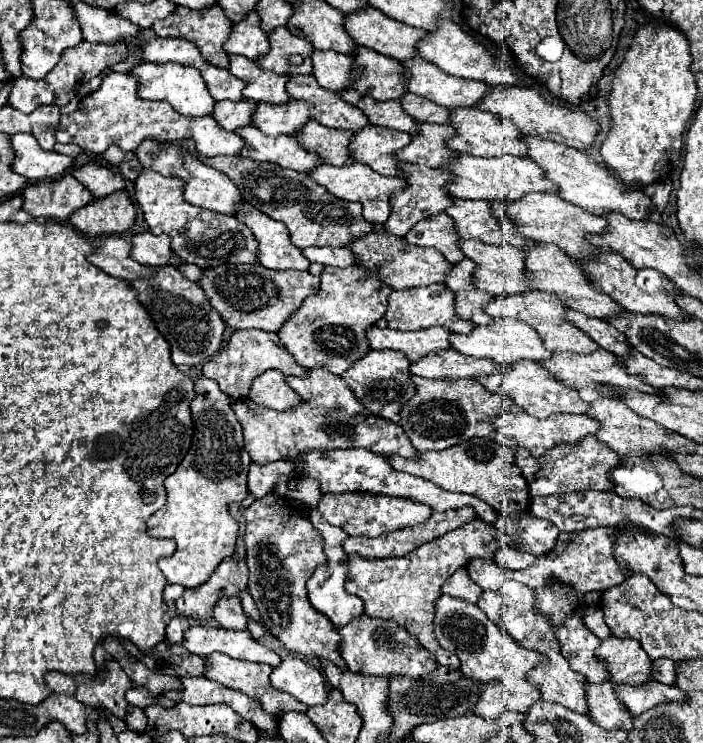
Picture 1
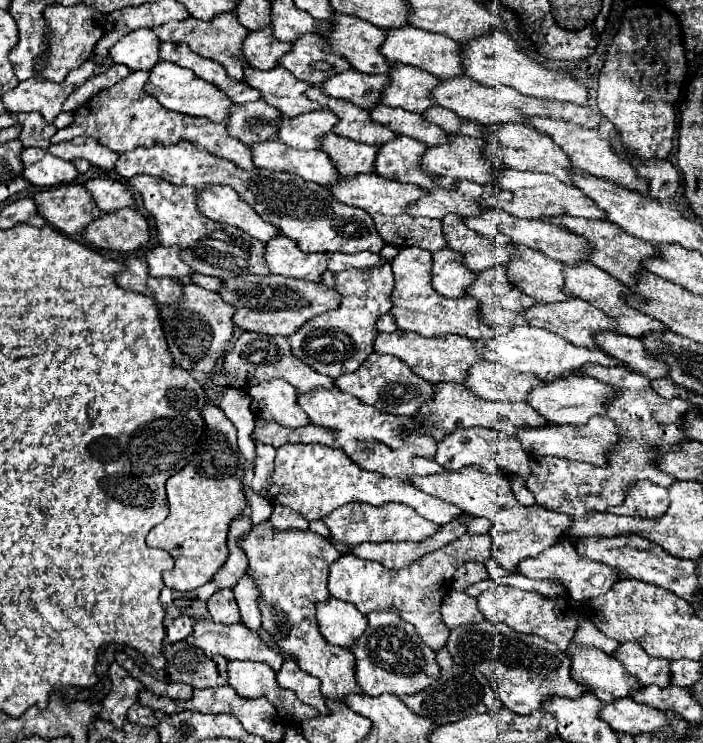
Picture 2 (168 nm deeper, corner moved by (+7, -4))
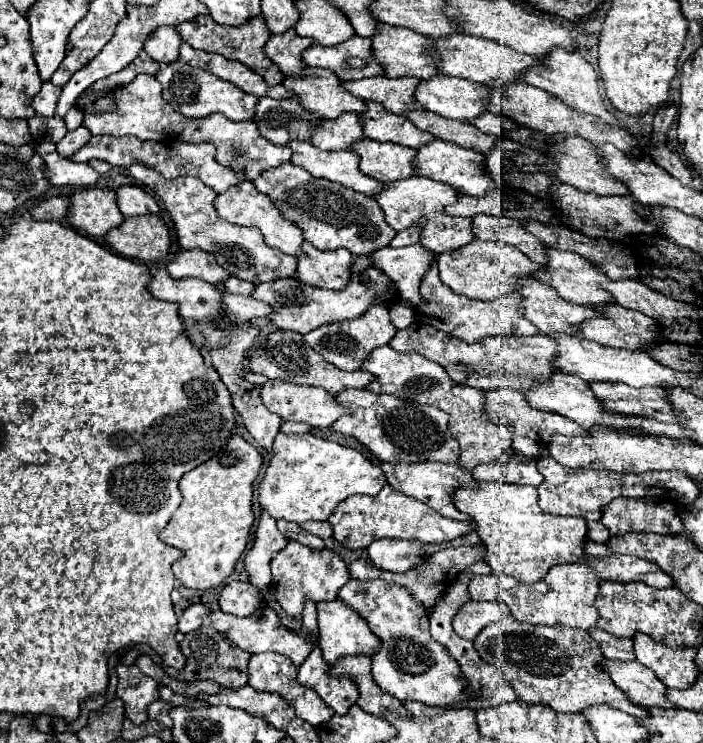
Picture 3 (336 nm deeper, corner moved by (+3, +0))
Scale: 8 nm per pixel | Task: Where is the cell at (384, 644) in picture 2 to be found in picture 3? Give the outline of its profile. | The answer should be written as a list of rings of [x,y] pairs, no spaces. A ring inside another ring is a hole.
[[[349,580],[337,594],[339,600],[355,600],[355,612],[367,620],[371,632],[381,640],[381,652],[373,656],[373,678],[383,692],[389,692],[397,700],[417,700],[427,706],[447,706],[469,702],[467,680],[463,678],[459,664],[449,656],[429,634],[429,616],[425,606],[411,596],[405,586],[373,580]]]

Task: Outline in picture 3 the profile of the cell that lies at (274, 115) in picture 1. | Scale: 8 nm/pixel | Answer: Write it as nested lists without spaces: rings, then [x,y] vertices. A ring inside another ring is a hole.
[[[347,112],[335,120],[325,120],[323,128],[315,132],[311,144],[323,150],[351,150],[351,144],[365,138],[361,116],[355,112]]]

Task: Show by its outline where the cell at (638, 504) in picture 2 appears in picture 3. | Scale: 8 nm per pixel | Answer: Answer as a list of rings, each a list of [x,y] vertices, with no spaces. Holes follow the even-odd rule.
[[[613,500],[603,508],[601,524],[609,530],[609,536],[621,536],[627,532],[655,532],[655,534],[679,534],[683,530],[683,522],[679,518],[675,504],[641,504],[645,500],[635,500],[633,504],[621,504],[621,500]]]

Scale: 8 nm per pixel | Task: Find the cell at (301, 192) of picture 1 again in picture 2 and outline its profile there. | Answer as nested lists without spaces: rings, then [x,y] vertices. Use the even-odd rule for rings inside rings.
[[[177,142],[177,144],[159,144],[153,148],[135,148],[131,152],[123,152],[119,154],[119,160],[115,164],[115,172],[121,174],[123,178],[133,178],[137,174],[151,174],[163,180],[171,180],[173,184],[179,186],[191,186],[191,188],[203,188],[207,184],[227,184],[231,186],[235,192],[239,192],[239,196],[243,198],[243,202],[247,202],[265,222],[271,222],[281,234],[287,234],[291,240],[297,242],[297,246],[303,252],[347,252],[347,254],[355,254],[355,252],[379,252],[385,242],[383,238],[377,234],[375,224],[371,220],[371,216],[365,210],[347,206],[337,202],[331,192],[325,186],[319,186],[315,182],[305,182],[299,176],[291,176],[285,172],[269,172],[263,168],[255,168],[255,170],[243,170],[239,166],[235,166],[233,162],[227,162],[223,158],[217,158],[205,150],[199,150],[187,142]]]

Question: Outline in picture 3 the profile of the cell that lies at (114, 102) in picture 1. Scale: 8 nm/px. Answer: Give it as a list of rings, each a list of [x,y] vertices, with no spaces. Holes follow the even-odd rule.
[[[139,74],[137,80],[131,84],[125,84],[115,90],[117,108],[115,112],[109,112],[107,116],[95,116],[91,112],[85,114],[83,126],[87,126],[93,134],[107,134],[107,136],[137,136],[139,140],[155,140],[163,144],[171,144],[175,140],[179,142],[209,142],[217,148],[217,162],[221,166],[227,166],[235,172],[243,172],[247,180],[259,178],[261,172],[281,166],[291,160],[291,148],[289,146],[277,146],[269,140],[265,140],[259,134],[259,128],[255,122],[233,122],[225,118],[223,114],[211,114],[203,120],[183,120],[177,112],[171,112],[167,104],[161,98],[161,88],[155,76]]]

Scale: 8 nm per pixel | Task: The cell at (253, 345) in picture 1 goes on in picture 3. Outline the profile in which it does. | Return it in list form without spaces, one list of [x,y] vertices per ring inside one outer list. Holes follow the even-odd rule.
[[[273,332],[269,334],[269,338],[253,350],[251,360],[249,360],[249,370],[251,372],[259,372],[265,374],[271,380],[283,380],[283,382],[293,382],[293,384],[301,384],[301,386],[317,386],[323,388],[331,394],[339,394],[347,388],[367,388],[375,376],[371,376],[371,372],[343,372],[337,366],[329,364],[327,360],[323,360],[321,354],[317,354],[309,344],[303,342],[303,336],[297,332]]]

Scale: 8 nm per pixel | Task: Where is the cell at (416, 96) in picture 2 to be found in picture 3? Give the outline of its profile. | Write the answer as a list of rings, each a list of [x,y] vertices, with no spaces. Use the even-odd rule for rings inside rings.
[[[439,74],[419,84],[415,100],[417,104],[425,106],[425,110],[437,112],[445,118],[471,122],[473,118],[487,112],[489,94],[491,90],[485,84]]]

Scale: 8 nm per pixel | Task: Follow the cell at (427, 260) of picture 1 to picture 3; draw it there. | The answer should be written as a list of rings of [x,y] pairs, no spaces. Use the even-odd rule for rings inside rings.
[[[473,240],[463,248],[439,254],[437,266],[439,266],[439,278],[445,286],[449,286],[457,294],[477,300],[501,298],[517,288],[519,278],[533,276],[537,270],[541,270],[541,266],[531,262],[523,252],[519,252],[519,248],[503,242],[483,242],[483,240]]]

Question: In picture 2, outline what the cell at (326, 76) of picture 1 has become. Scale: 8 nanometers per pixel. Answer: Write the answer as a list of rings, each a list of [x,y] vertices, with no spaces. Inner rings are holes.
[[[349,68],[345,72],[327,78],[321,84],[321,90],[331,98],[339,98],[369,110],[379,102],[381,90],[387,84],[389,84],[389,76],[385,74],[365,74],[355,68]]]

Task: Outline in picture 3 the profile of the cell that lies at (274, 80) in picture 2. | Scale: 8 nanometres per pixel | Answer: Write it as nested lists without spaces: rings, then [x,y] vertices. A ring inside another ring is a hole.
[[[307,68],[303,78],[287,78],[283,82],[285,88],[297,92],[303,100],[303,108],[311,108],[311,112],[319,112],[323,118],[339,118],[343,112],[365,112],[365,102],[355,98],[341,86],[341,78],[337,78],[331,70],[323,68]]]

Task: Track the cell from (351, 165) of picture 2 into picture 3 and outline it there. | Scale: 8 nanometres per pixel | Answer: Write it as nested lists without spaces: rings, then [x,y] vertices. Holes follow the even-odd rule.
[[[367,138],[359,148],[355,148],[355,152],[361,156],[361,172],[385,184],[413,176],[413,148]]]

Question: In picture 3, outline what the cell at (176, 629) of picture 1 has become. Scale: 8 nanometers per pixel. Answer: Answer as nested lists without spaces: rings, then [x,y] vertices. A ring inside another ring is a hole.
[[[193,604],[193,606],[189,606],[189,608],[181,614],[181,618],[179,618],[179,632],[181,632],[181,634],[187,634],[187,632],[191,632],[191,630],[197,630],[209,614],[211,614],[211,610],[209,610],[207,606],[203,606],[203,604]]]

